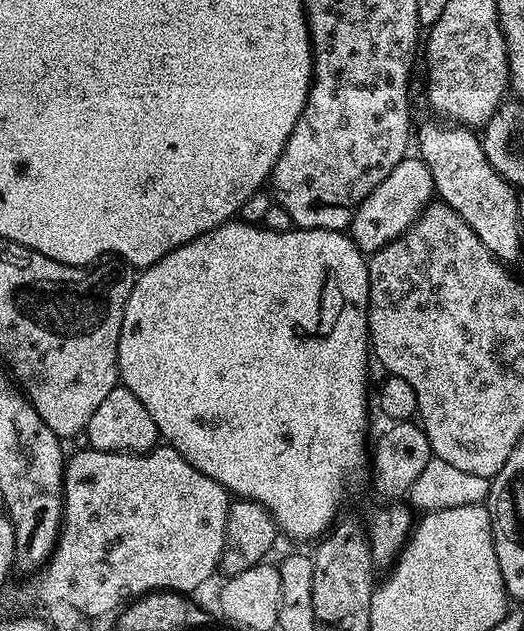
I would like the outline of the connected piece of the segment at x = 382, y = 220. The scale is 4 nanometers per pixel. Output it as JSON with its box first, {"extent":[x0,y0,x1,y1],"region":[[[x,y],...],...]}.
{"extent":[349,158,435,255],"region":[[[402,158],[397,168],[393,168],[393,172],[389,172],[389,176],[385,176],[385,180],[381,180],[381,184],[377,184],[377,188],[373,188],[373,192],[369,192],[369,196],[365,196],[365,200],[361,200],[361,204],[355,209],[349,227],[351,241],[364,255],[376,254],[378,250],[400,238],[421,217],[431,205],[434,194],[435,185],[422,158]]]}

